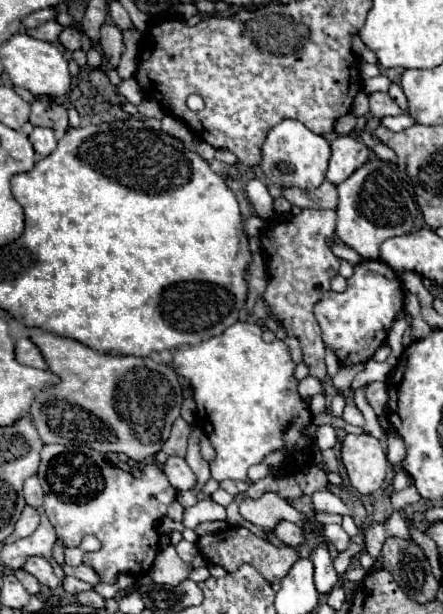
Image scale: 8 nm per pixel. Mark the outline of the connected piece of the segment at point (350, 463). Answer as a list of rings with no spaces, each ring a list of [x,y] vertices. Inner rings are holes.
[[[349,433],[343,439],[341,455],[353,489],[369,495],[383,485],[389,461],[383,445],[375,437],[369,433]]]

